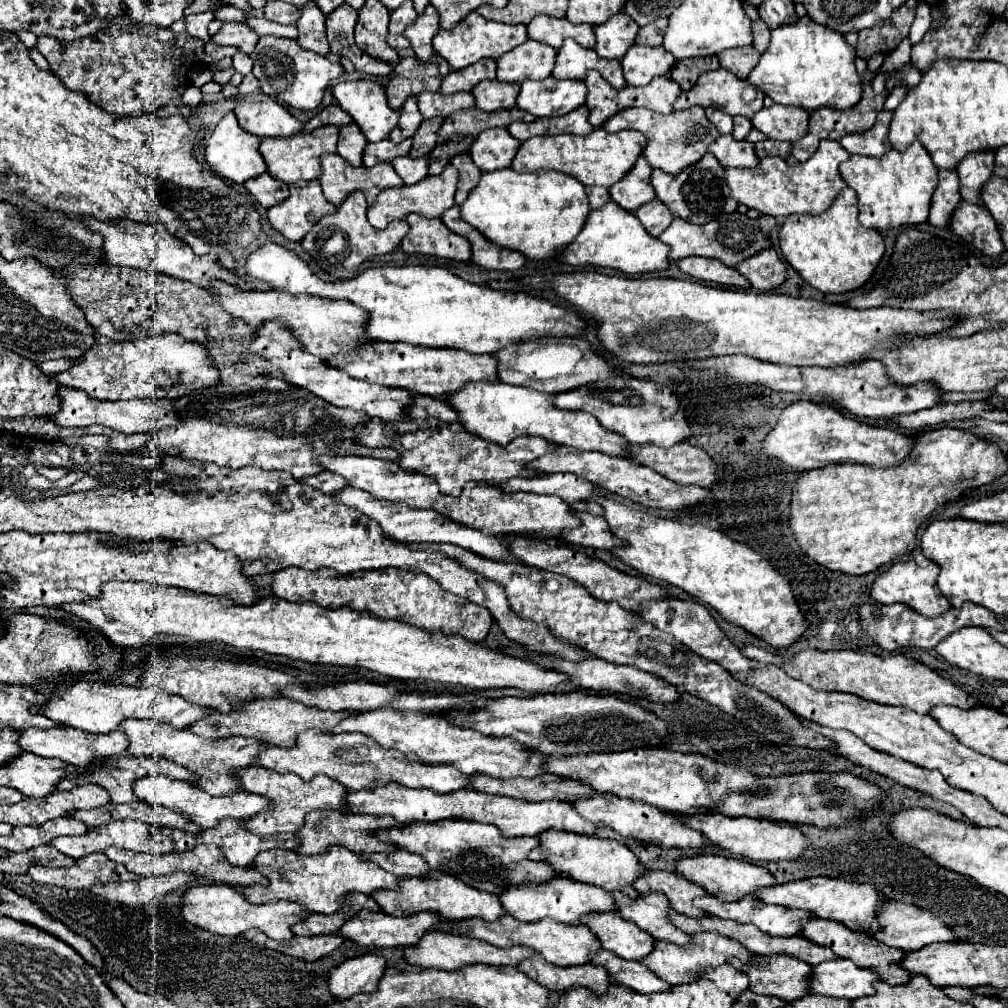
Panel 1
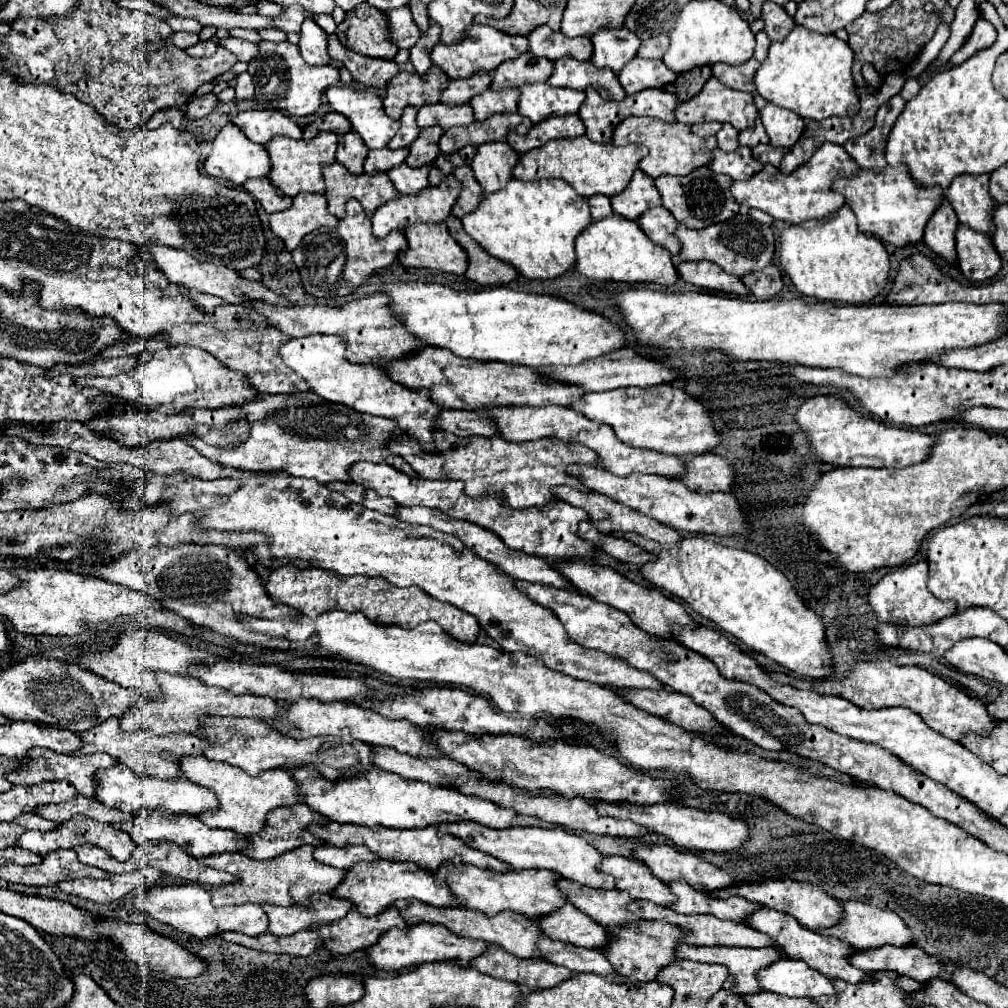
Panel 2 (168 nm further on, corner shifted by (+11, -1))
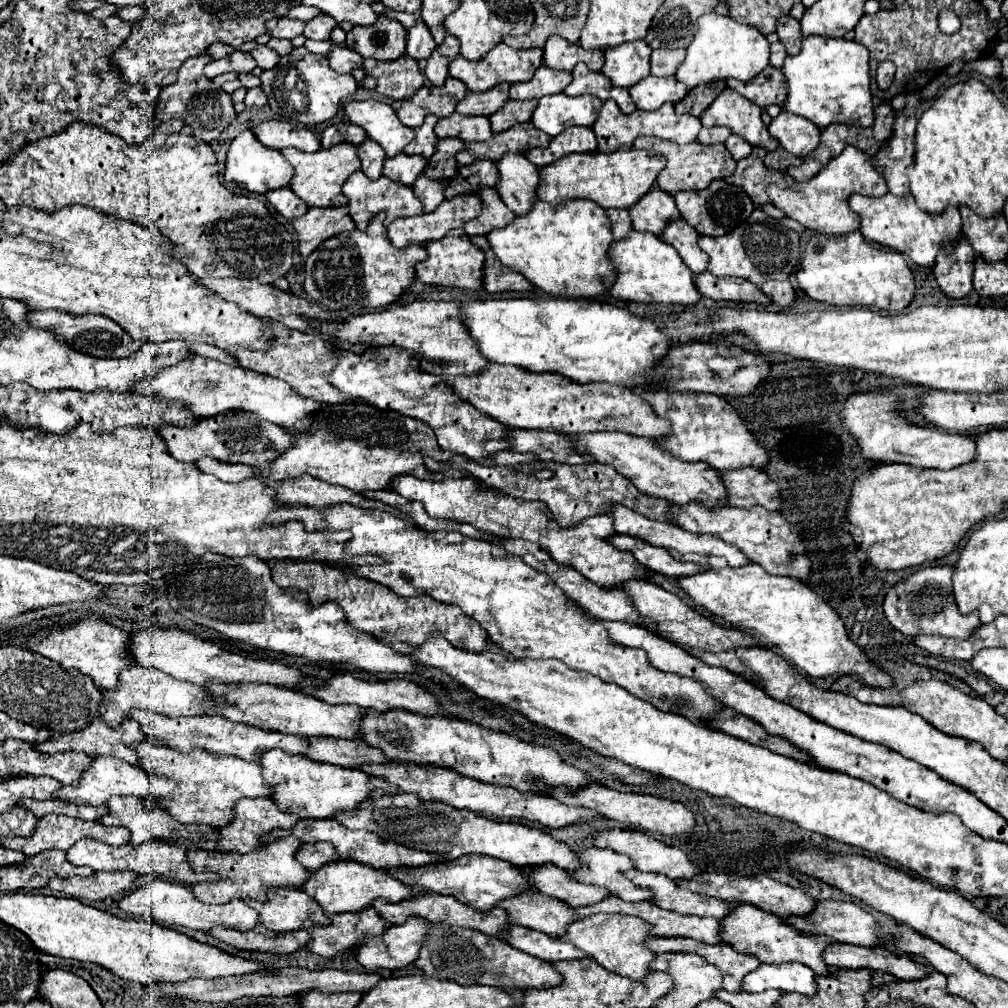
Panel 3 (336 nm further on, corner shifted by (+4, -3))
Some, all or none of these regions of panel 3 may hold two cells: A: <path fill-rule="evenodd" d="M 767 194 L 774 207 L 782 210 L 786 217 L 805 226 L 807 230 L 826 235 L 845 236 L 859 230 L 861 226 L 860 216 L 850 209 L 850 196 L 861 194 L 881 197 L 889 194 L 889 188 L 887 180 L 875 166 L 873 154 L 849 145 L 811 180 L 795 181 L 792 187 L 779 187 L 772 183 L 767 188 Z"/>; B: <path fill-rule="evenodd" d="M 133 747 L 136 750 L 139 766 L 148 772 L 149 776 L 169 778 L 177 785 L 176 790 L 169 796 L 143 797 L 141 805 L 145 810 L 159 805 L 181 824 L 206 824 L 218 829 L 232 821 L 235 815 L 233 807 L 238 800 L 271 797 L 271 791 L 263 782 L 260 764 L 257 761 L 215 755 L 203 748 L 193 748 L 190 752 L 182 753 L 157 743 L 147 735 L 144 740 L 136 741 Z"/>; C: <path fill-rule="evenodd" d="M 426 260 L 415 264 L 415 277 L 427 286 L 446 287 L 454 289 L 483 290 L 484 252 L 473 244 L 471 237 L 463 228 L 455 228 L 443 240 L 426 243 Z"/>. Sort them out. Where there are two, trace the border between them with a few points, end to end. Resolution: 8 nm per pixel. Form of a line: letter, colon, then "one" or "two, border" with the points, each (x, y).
A: one
B: one
C: one

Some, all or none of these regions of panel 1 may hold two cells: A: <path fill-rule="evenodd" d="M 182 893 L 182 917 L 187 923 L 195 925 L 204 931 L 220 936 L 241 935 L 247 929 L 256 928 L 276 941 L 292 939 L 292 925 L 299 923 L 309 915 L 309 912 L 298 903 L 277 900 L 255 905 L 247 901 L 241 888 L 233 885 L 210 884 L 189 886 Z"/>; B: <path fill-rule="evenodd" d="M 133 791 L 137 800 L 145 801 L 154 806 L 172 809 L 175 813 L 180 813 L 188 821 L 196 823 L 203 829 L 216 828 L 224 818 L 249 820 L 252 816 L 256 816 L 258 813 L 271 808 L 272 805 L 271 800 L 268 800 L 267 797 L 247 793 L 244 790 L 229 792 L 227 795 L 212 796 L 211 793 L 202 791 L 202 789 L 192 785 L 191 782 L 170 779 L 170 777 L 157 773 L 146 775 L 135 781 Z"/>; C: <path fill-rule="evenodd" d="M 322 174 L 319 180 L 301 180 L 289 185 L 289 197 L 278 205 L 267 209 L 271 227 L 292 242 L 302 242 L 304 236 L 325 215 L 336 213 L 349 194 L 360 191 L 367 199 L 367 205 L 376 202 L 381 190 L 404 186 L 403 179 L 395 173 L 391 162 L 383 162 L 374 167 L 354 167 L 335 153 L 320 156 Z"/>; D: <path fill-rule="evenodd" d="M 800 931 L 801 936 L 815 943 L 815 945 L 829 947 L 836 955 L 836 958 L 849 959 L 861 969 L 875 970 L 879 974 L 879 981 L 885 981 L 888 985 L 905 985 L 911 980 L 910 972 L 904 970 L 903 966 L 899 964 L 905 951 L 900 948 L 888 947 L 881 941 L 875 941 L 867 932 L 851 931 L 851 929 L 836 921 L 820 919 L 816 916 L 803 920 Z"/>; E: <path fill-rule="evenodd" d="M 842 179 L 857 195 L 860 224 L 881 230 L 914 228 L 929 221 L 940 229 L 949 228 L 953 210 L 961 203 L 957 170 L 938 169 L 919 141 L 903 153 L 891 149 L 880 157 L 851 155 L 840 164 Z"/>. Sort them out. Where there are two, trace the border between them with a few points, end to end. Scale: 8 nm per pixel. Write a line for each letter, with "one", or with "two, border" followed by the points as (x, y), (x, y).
A: one
B: one
C: two, border (319, 179), (323, 196), (336, 208)
D: one
E: two, border (939, 169), (936, 187), (930, 200), (928, 220)

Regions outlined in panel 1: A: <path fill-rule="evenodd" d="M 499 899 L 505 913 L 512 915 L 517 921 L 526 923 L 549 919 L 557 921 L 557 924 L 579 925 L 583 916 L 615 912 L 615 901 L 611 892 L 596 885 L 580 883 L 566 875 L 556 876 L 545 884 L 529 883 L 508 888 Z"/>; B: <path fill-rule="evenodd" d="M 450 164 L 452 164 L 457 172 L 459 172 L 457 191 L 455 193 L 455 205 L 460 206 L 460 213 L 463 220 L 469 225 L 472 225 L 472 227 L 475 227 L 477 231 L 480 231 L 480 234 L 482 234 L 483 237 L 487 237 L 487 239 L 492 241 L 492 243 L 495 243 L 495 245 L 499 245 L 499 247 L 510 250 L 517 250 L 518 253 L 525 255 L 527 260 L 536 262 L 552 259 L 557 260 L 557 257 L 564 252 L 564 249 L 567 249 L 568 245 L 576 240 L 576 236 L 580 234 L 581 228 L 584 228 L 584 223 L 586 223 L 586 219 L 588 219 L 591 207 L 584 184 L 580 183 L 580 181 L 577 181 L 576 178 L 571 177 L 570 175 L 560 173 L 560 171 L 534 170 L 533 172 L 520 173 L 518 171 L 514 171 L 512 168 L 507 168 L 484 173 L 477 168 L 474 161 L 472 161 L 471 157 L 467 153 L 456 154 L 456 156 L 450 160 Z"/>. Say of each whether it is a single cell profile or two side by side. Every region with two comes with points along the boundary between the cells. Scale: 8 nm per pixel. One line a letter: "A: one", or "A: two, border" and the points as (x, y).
A: one
B: two, border (482, 172), (475, 187), (460, 206)

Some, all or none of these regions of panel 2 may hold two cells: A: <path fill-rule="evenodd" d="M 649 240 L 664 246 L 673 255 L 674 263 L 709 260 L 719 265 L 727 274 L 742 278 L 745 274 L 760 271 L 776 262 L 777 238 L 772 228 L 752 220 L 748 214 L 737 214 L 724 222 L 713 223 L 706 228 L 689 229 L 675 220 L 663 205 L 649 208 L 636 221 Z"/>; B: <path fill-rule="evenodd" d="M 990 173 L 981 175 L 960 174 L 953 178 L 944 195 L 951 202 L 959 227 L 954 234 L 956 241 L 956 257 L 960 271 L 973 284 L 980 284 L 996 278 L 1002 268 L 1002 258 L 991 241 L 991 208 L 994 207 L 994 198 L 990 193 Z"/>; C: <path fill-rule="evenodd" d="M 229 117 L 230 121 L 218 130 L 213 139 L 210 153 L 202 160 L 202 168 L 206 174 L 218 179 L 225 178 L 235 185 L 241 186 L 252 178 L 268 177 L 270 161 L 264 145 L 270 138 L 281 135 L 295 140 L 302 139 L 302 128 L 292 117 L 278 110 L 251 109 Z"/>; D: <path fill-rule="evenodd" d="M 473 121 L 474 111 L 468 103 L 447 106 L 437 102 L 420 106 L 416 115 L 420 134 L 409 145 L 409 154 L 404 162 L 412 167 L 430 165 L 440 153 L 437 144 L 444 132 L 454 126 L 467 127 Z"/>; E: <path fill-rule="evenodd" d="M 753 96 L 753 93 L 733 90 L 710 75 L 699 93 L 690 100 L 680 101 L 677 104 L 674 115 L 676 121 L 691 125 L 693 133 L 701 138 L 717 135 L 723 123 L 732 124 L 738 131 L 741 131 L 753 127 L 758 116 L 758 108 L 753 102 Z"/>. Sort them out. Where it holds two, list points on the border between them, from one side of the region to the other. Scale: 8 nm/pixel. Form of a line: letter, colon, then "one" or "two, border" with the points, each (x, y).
A: two, border (678, 223), (672, 232), (678, 245), (677, 252), (673, 256)
B: two, border (959, 223), (967, 224), (989, 236)
C: two, border (230, 121), (246, 137), (263, 145)
D: two, border (420, 129), (438, 124), (444, 131)
E: two, border (722, 123), (718, 120), (706, 120), (691, 125)

